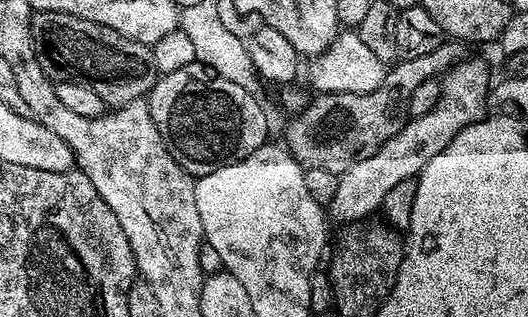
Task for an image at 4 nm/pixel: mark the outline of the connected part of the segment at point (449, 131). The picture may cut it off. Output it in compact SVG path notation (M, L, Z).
M467 58L455 64L441 77L442 93L430 113L407 119L406 124L372 158L364 158L356 162L338 177L336 194L328 205L328 216L338 224L354 224L365 216L377 213L381 209L384 198L388 198L388 190L399 182L414 180L422 168L440 154L472 121L483 115L486 101L492 91L492 79L486 64L482 60Z

